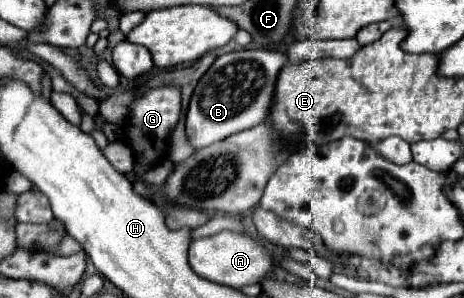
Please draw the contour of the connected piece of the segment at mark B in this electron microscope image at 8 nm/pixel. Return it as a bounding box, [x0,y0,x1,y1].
[185,49,285,151]

